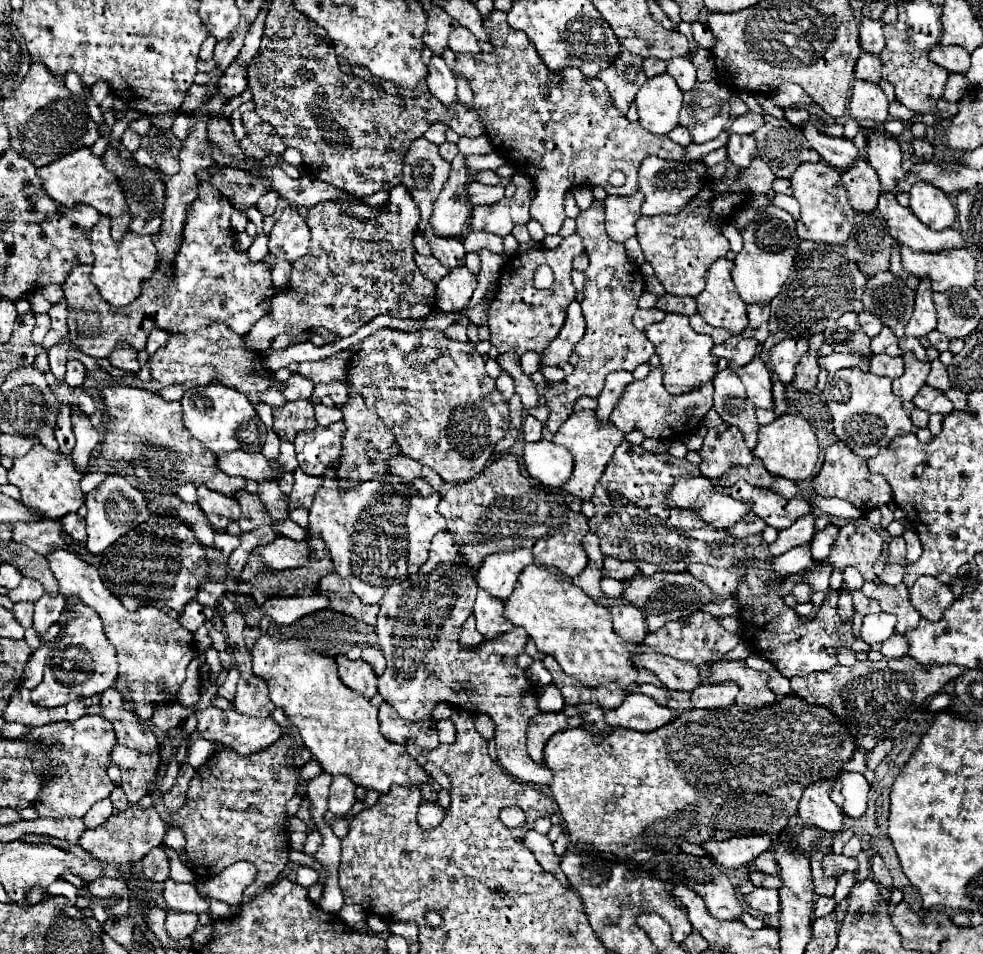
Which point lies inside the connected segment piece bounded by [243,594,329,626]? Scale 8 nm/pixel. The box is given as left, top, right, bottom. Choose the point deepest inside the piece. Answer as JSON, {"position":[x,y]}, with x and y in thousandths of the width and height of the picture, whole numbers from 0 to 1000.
{"position":[290,640]}

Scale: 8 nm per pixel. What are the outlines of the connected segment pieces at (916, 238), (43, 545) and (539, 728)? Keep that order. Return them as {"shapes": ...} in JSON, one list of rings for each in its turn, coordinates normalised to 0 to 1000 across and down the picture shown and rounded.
{"shapes":[[[[906,201],[894,205],[892,218],[902,231],[904,245],[915,256],[927,260],[929,264],[961,264],[982,258],[982,252],[974,241],[969,239],[961,239],[957,243],[947,241],[925,218],[917,216]]],[[[38,545],[38,547],[15,547],[13,553],[13,566],[17,570],[25,570],[32,577],[36,577],[42,583],[52,581],[56,574],[64,574],[70,579],[76,579],[82,583],[89,583],[89,574],[80,572],[78,568],[74,570],[72,566],[68,566],[60,553],[58,547],[50,547],[50,545]]],[[[548,746],[538,755],[536,761],[536,784],[538,784],[538,792],[544,799],[552,801],[552,784],[556,780],[556,776],[569,767],[569,765],[577,765],[577,763],[591,763],[593,755],[589,751],[575,751],[573,746]]]]}

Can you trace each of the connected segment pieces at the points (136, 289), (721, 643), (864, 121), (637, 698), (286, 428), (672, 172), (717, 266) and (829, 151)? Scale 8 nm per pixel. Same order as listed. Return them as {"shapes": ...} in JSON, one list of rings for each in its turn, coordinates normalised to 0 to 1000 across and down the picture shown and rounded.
{"shapes":[[[[104,226],[93,243],[95,268],[97,268],[93,294],[99,300],[99,304],[107,317],[123,323],[123,321],[133,319],[141,310],[143,298],[148,294],[152,294],[160,281],[160,270],[131,270],[131,243],[125,247],[125,252],[120,257],[117,257],[117,253],[113,249],[112,240],[113,229]]],[[[713,639],[705,642],[703,646],[699,646],[695,650],[677,654],[668,662],[660,662],[656,667],[654,675],[664,679],[664,683],[668,683],[668,686],[677,686],[687,692],[709,696],[709,698],[733,692],[742,681],[746,681],[750,677],[750,675],[744,675],[744,662],[740,662],[727,646],[723,646],[721,642],[713,642]]],[[[870,84],[866,94],[866,107],[864,107],[864,119],[868,126],[874,128],[874,132],[884,136],[894,136],[896,130],[902,128],[904,107],[900,96],[886,86]]],[[[638,727],[638,732],[630,742],[615,746],[615,755],[622,761],[632,761],[650,767],[664,767],[685,757],[687,753],[689,746],[668,738],[664,732],[656,727]]],[[[314,419],[290,421],[284,428],[278,428],[278,451],[286,461],[298,463],[304,453],[316,451],[322,447],[318,436],[318,423]]],[[[666,164],[654,168],[650,176],[650,199],[656,205],[656,214],[652,218],[652,224],[656,226],[668,226],[668,224],[691,224],[717,195],[717,189],[711,180],[707,180],[703,174],[693,170],[681,170],[670,168]]],[[[731,270],[719,283],[717,304],[707,312],[709,327],[721,342],[738,344],[744,350],[754,350],[760,344],[758,319],[744,294],[746,275]]],[[[819,126],[815,132],[815,138],[819,143],[819,147],[823,149],[823,153],[847,176],[864,176],[872,164],[874,157],[866,147],[860,145],[843,145],[841,140],[835,140],[829,130],[825,126]]]]}

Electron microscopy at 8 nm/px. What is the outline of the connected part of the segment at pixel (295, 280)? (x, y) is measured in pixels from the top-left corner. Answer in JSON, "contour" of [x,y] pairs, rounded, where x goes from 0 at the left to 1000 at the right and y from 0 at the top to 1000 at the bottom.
{"contour":[[[406,193],[398,199],[398,210],[394,214],[394,222],[386,226],[386,231],[375,231],[373,235],[365,235],[365,231],[357,231],[357,226],[349,226],[341,214],[329,214],[329,218],[316,218],[312,226],[312,237],[316,241],[316,256],[312,268],[304,275],[298,275],[296,296],[290,306],[276,314],[276,331],[263,335],[247,356],[247,365],[270,369],[278,354],[284,350],[300,352],[310,346],[331,344],[345,352],[357,352],[369,340],[377,338],[386,329],[396,329],[402,333],[432,333],[443,319],[443,298],[438,298],[426,281],[422,281],[420,273],[420,247],[426,233],[426,218],[416,205],[412,193]]]}

